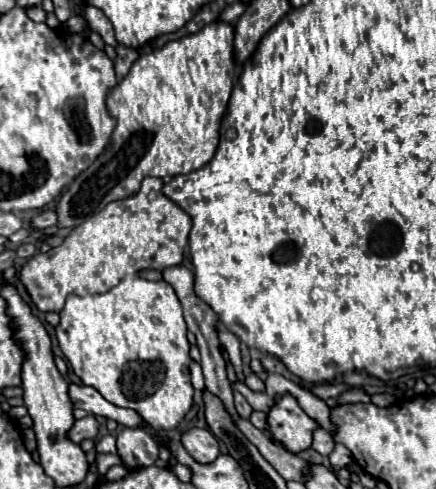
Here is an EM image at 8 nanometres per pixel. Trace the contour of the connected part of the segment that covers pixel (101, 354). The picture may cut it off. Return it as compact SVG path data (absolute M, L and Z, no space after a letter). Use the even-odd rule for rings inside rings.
M138 276L120 280L120 284L104 294L86 298L74 294L68 296L64 308L60 310L60 324L56 326L58 344L80 382L98 390L114 406L136 410L142 420L158 434L174 430L192 408L192 358L186 332L182 306L174 288L164 280L150 282Z

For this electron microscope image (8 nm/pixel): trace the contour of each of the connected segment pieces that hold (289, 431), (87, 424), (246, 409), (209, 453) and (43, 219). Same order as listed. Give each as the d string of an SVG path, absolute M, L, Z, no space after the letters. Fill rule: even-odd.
M284 394L268 410L268 432L272 442L292 454L312 448L316 428L320 428L320 424L310 418L290 394Z
M86 416L86 418L74 422L74 426L72 426L72 430L70 430L68 436L70 436L72 442L80 444L86 438L94 440L96 434L98 434L98 422L96 422L96 418L94 416Z
M234 392L234 404L236 404L236 410L238 410L238 414L242 416L242 418L250 418L250 414L252 414L252 408L250 408L250 404L246 402L246 398L240 394L240 392Z
M192 428L192 430L184 432L182 434L182 446L200 464L210 464L220 456L218 440L214 438L214 434L210 430Z
M44 210L44 212L40 212L38 216L34 216L34 218L30 220L30 224L32 224L34 228L40 228L40 230L50 228L50 226L56 226L56 224L58 224L58 214L56 214L54 210Z

